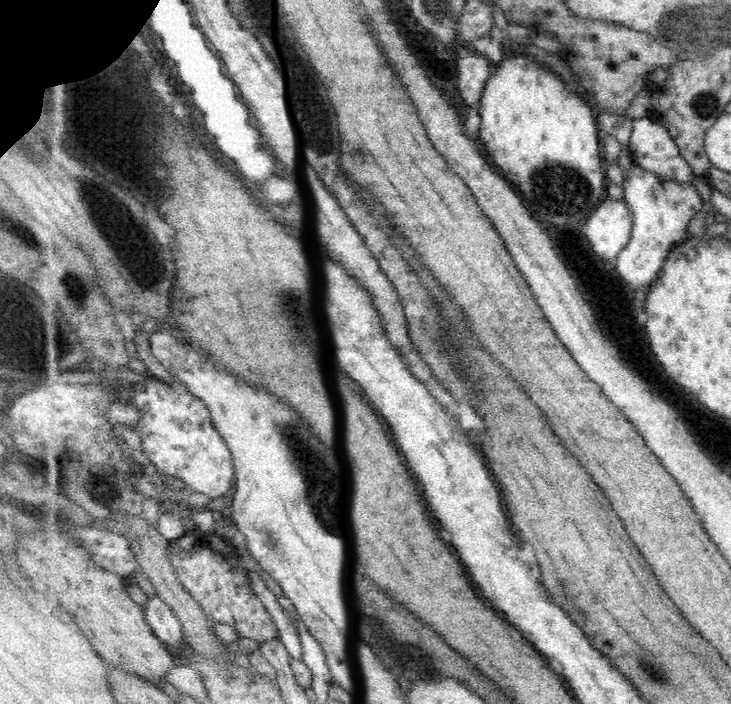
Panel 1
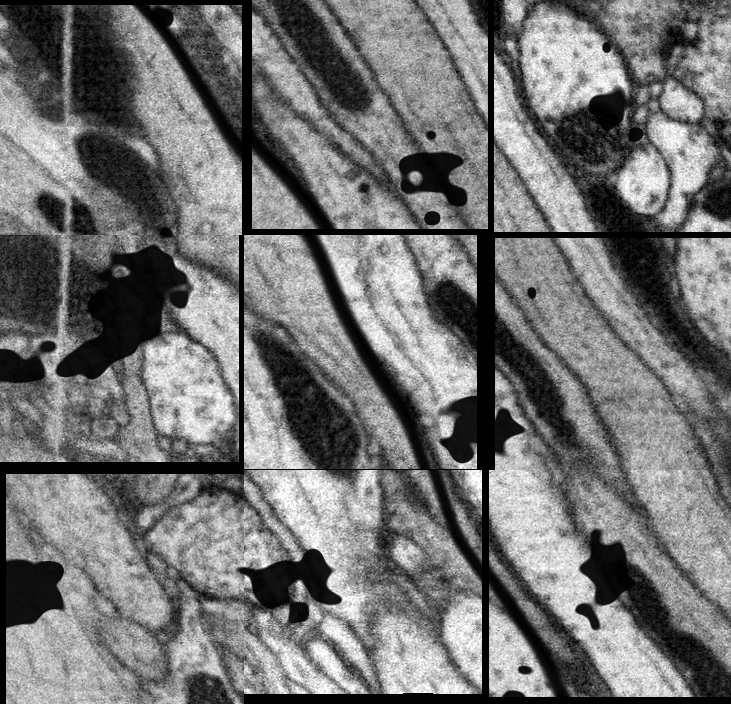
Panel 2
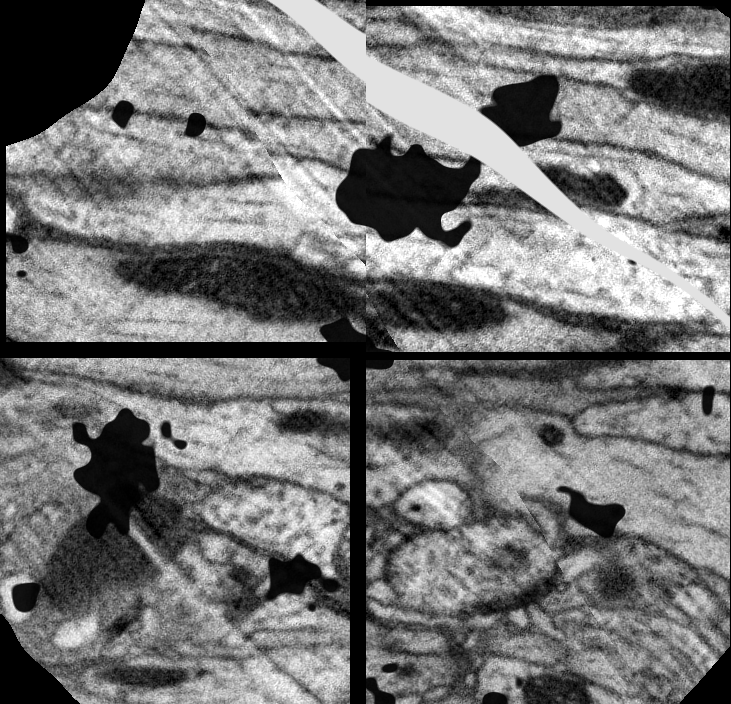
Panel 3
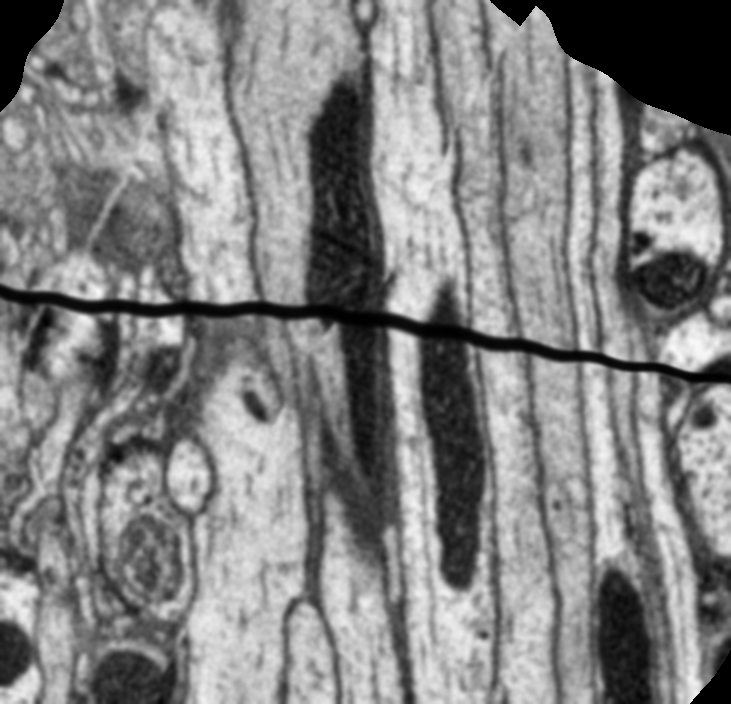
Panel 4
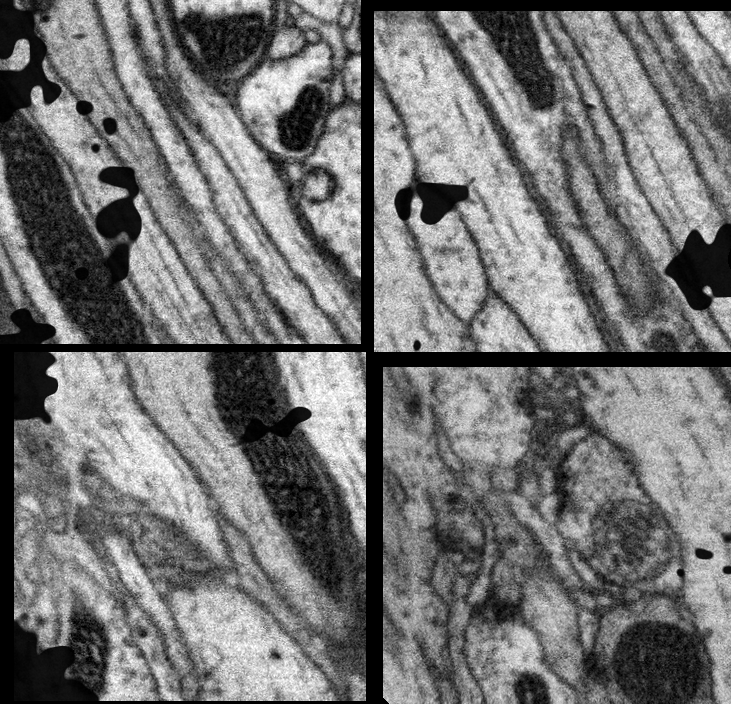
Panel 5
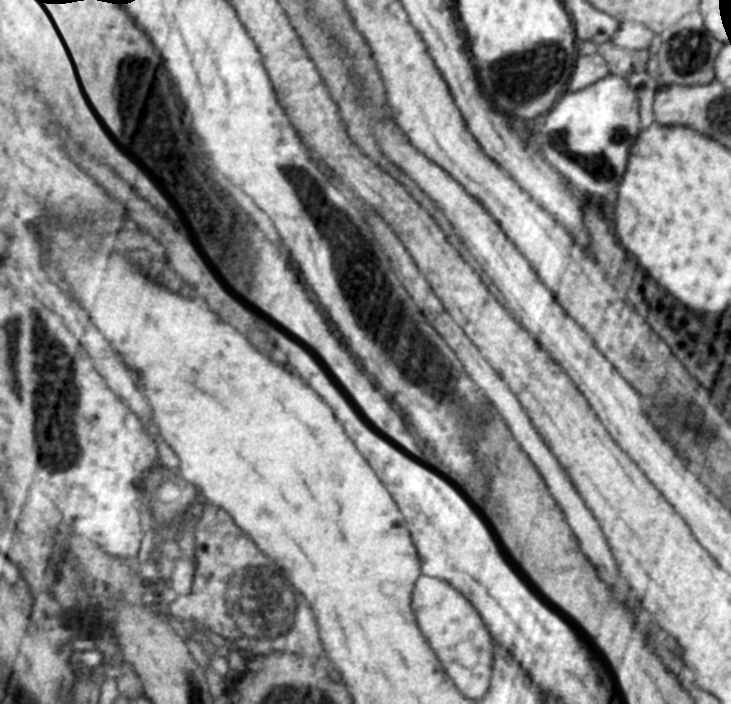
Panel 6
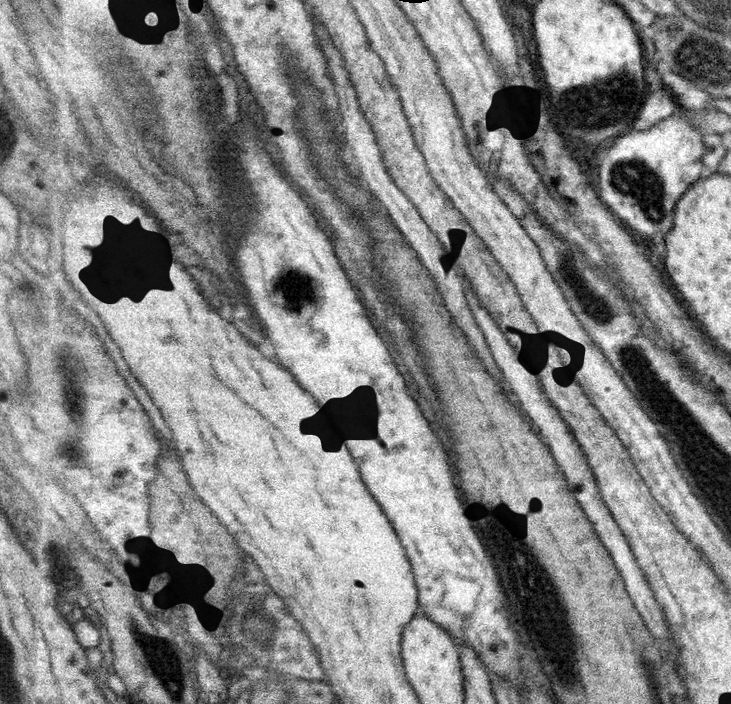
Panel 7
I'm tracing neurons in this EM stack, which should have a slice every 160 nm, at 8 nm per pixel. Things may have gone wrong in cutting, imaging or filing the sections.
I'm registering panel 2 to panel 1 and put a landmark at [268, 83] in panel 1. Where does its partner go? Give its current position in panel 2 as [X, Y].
[273, 48]

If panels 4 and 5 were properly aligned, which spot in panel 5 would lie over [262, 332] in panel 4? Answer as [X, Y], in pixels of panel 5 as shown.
[270, 629]

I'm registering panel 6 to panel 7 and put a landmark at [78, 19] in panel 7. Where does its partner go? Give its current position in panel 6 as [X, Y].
[16, 21]

